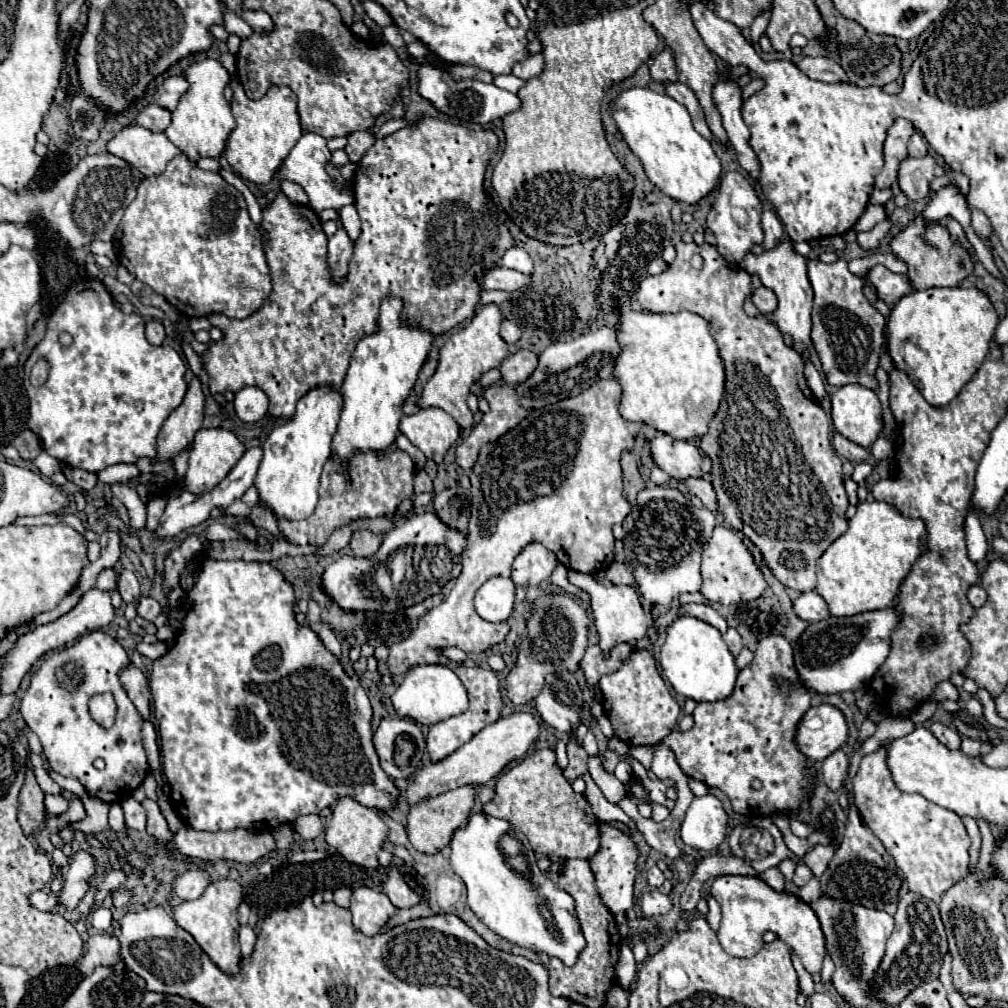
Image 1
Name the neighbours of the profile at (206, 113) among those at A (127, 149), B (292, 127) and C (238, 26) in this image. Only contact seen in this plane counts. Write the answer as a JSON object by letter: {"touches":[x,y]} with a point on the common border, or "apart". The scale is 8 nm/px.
{"A":{"touches":[171,142]},"B":{"touches":[233,129]},"C":"apart"}

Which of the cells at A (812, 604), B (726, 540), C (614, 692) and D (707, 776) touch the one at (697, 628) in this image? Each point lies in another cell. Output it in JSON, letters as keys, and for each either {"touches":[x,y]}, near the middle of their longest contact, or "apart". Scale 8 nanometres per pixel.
{"A":"apart","B":"apart","C":{"touches":[663,675]},"D":{"touches":[725,697]}}

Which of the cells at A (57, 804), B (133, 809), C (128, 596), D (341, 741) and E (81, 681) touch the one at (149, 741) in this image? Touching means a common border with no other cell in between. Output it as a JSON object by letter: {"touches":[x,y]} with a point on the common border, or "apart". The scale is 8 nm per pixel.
{"A":"apart","B":"apart","C":"apart","D":{"touches":[158,743]},"E":{"touches":[143,747]}}

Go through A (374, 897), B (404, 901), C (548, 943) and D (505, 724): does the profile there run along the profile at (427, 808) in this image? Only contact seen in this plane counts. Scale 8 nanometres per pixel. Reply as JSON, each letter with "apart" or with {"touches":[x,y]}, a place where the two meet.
{"A":"apart","B":"apart","C":{"touches":[460,827]},"D":{"touches":[445,791]}}

